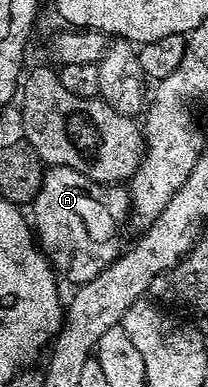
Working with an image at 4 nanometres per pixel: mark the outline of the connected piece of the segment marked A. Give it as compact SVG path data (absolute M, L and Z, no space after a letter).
M51 165L43 172L42 186L32 202L32 225L36 230L36 240L43 253L50 259L59 274L62 273L77 287L96 279L123 252L122 228L127 228L130 216L130 190L122 183L103 183L88 179L85 173L72 171L72 167Z

